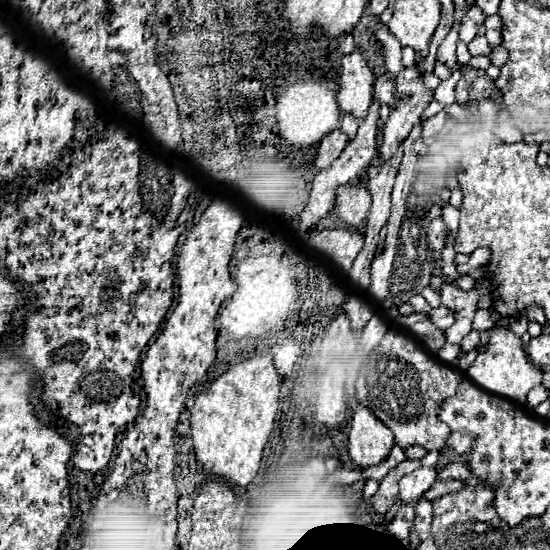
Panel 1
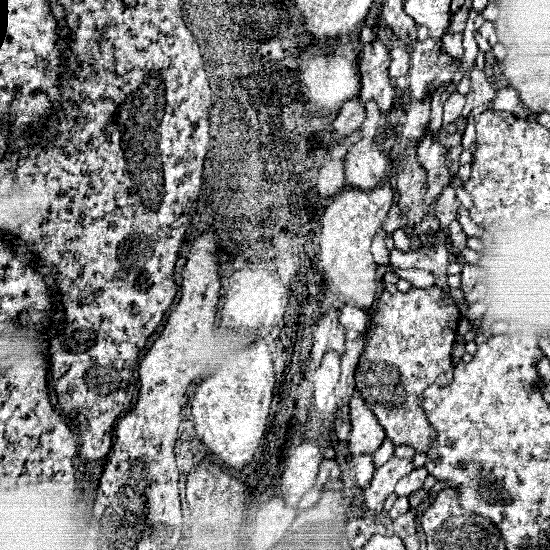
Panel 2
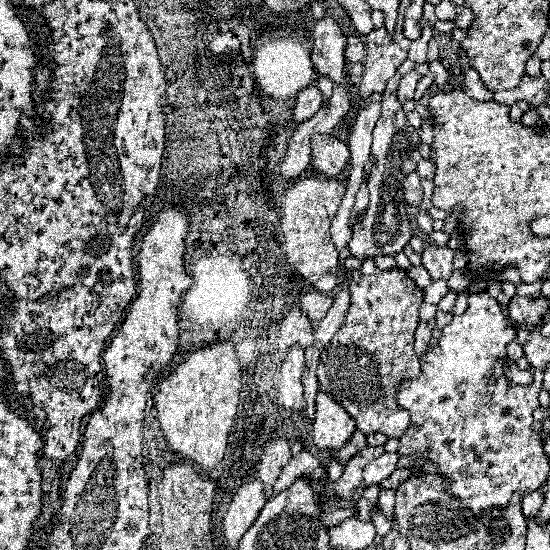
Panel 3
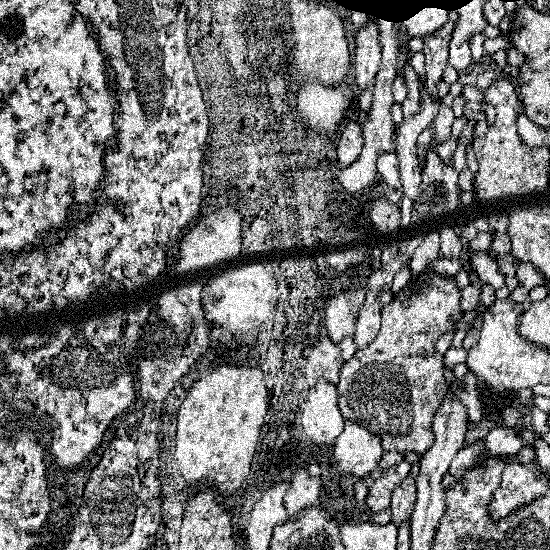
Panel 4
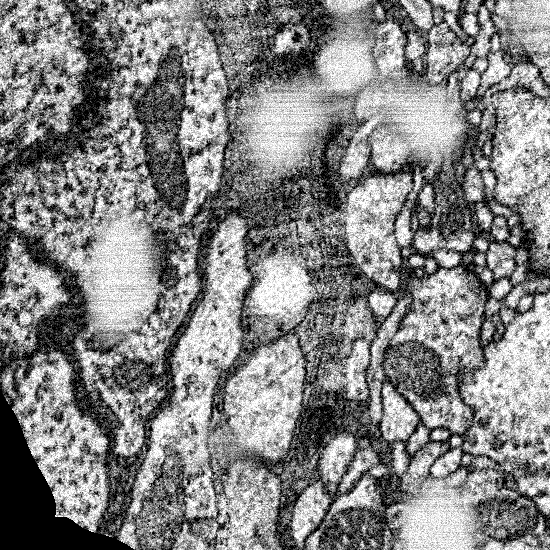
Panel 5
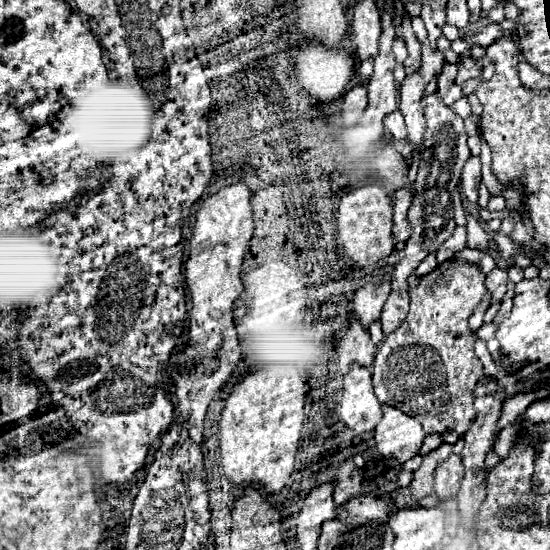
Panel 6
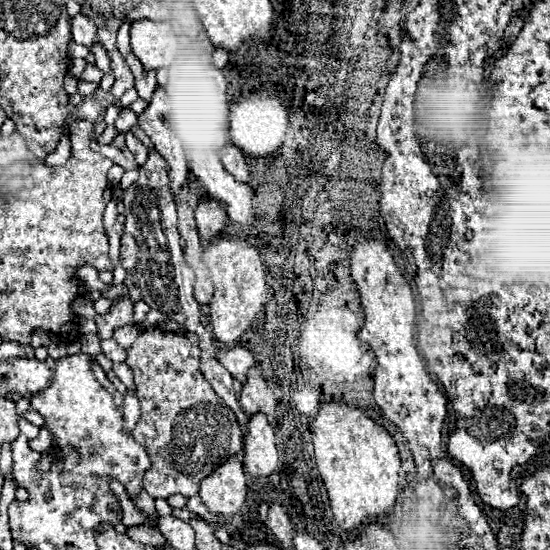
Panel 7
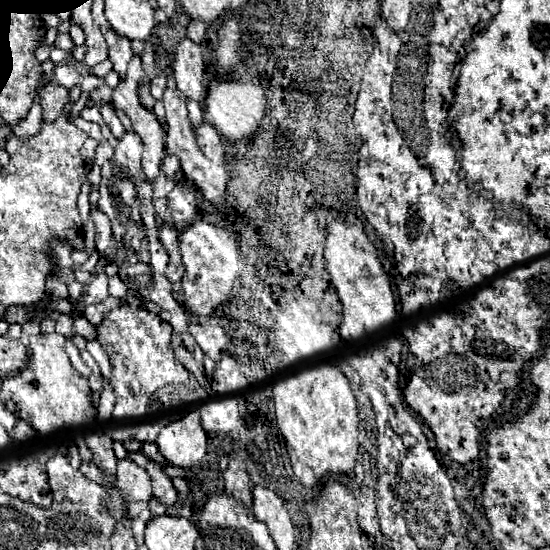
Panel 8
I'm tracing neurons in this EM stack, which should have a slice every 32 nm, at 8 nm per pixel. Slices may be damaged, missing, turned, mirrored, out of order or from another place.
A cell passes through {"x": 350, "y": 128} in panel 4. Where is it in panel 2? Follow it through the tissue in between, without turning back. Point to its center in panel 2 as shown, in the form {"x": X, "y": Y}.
{"x": 353, "y": 115}

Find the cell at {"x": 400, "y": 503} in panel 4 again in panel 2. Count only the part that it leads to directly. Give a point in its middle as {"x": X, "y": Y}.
{"x": 407, "y": 486}

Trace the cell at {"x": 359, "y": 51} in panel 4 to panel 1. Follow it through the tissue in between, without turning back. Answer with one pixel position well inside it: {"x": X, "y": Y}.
{"x": 355, "y": 97}

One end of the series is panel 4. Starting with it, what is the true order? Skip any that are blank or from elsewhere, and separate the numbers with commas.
4, 6, 8, 7, 1, 3, 5, 2

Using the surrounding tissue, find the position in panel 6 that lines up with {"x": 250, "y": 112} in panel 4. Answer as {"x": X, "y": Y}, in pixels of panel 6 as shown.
{"x": 252, "y": 81}

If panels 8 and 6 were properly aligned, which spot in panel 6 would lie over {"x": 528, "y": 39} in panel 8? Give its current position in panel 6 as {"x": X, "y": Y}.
{"x": 27, "y": 30}

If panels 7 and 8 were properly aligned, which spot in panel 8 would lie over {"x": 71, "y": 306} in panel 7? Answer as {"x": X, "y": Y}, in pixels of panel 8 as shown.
{"x": 46, "y": 287}

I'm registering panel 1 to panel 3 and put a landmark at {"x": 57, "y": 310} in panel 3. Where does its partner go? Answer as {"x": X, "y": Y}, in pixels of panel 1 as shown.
{"x": 93, "y": 321}

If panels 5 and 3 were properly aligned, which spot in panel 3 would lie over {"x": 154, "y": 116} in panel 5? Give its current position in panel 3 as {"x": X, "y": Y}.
{"x": 92, "y": 117}

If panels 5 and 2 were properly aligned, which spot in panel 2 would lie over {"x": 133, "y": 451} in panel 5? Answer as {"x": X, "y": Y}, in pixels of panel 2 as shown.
{"x": 98, "y": 454}

